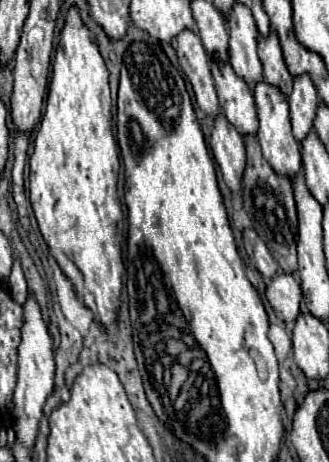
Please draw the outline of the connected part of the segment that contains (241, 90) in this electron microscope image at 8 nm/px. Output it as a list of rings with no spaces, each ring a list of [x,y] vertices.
[[[214,62],[212,76],[226,120],[238,130],[238,134],[256,136],[258,118],[254,114],[254,96],[248,84],[234,74],[228,62]]]

